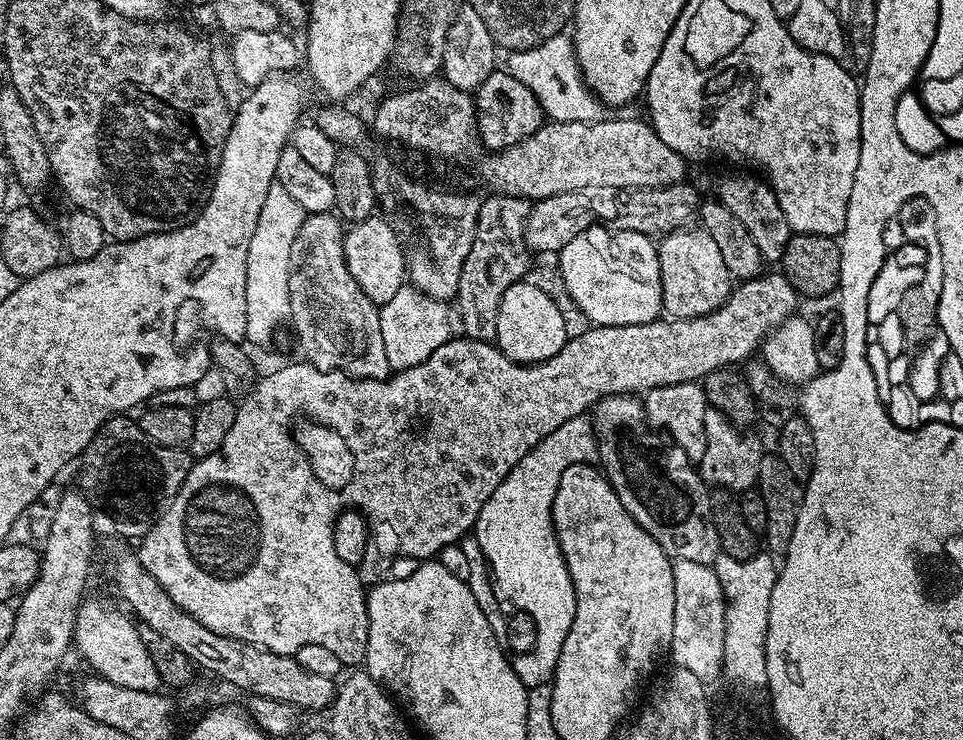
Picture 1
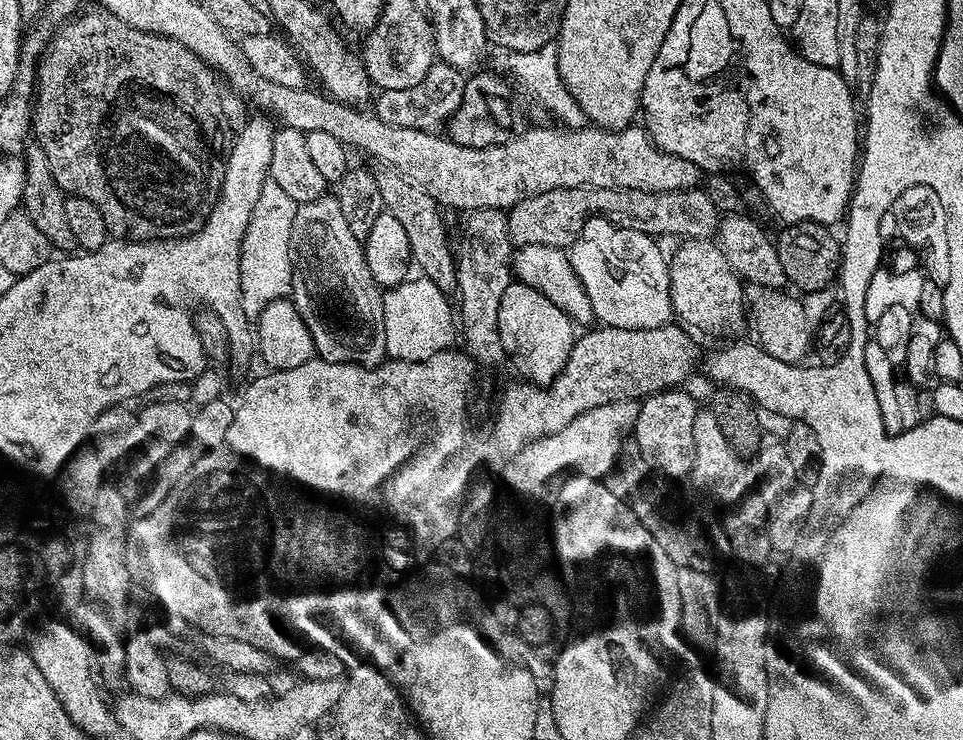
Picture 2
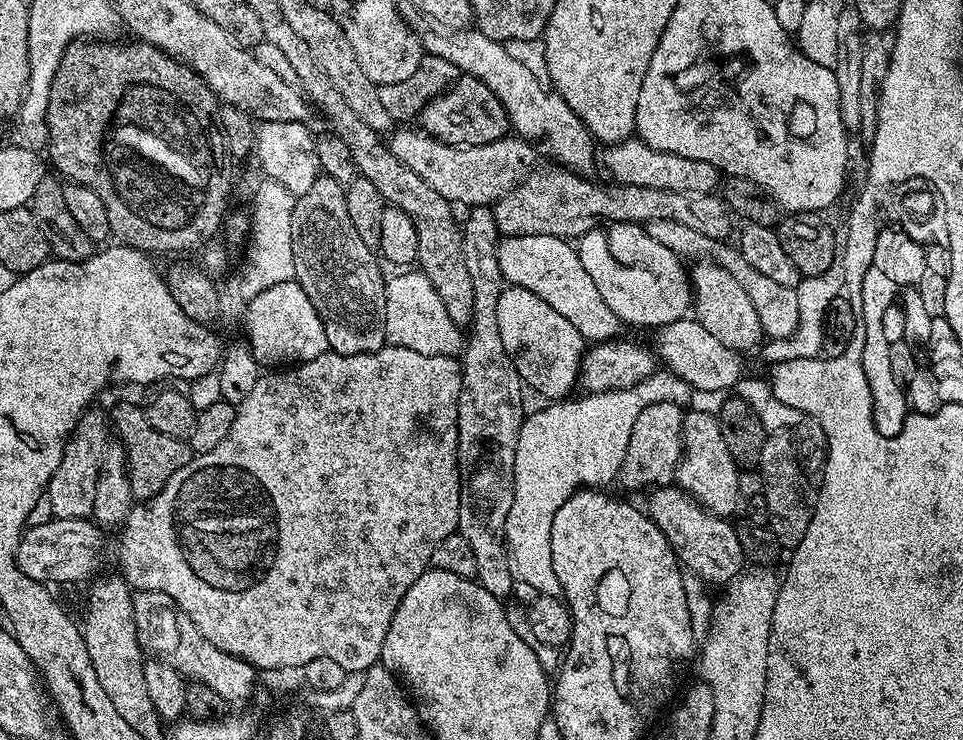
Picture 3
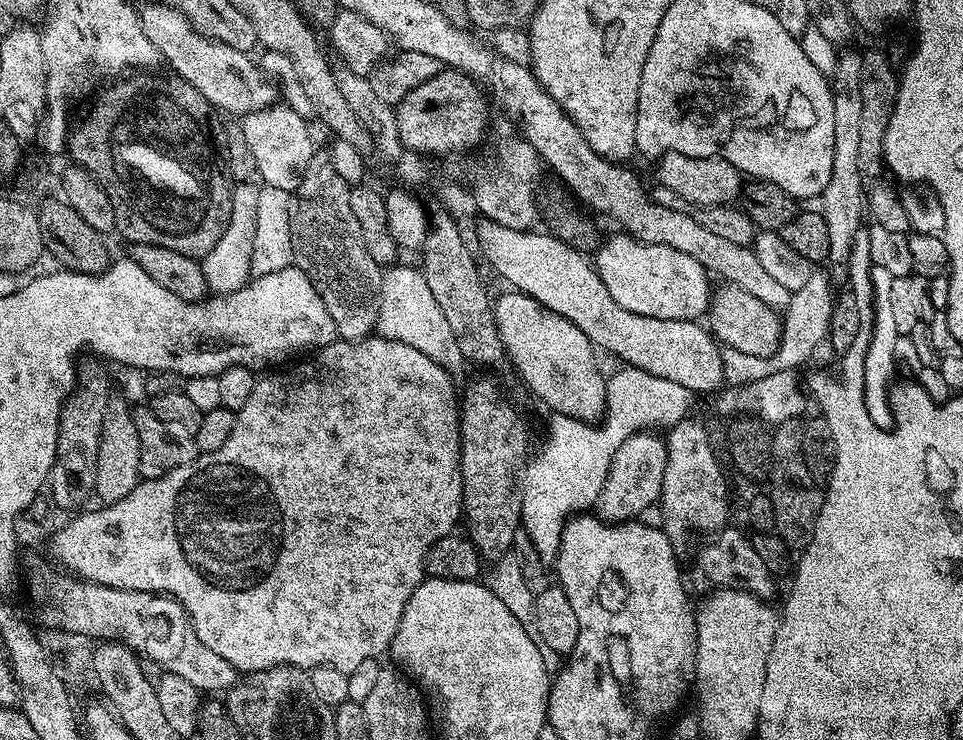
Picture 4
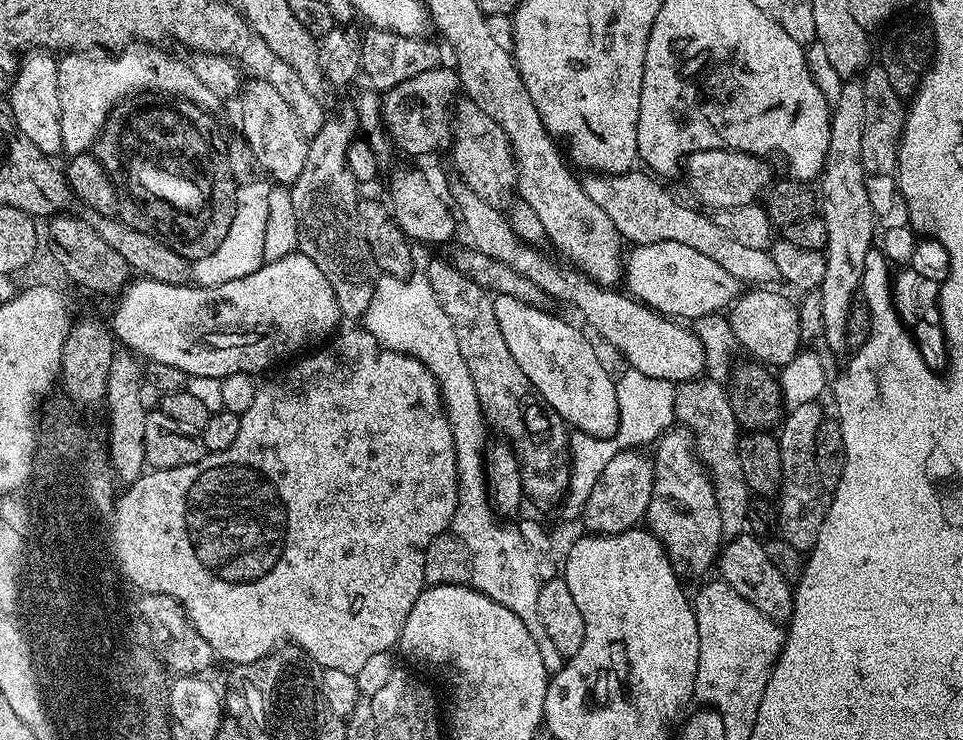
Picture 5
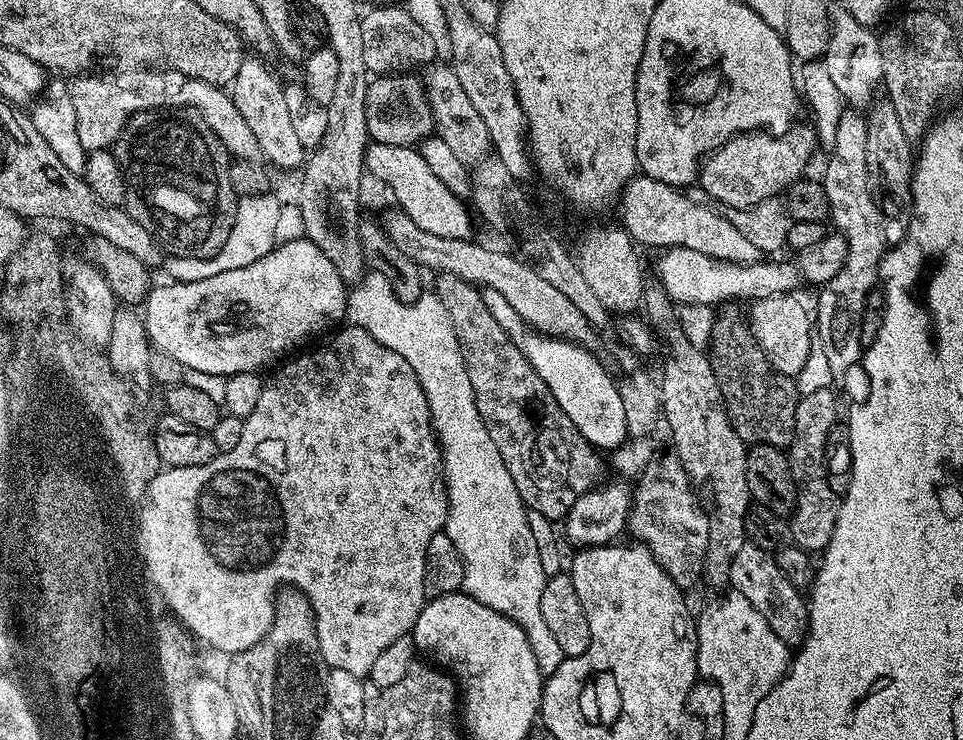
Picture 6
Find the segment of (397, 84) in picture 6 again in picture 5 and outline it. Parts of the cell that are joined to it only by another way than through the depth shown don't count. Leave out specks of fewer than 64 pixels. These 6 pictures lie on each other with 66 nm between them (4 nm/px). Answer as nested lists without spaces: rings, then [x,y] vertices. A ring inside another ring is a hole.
[[[444,67],[431,68],[426,74],[414,74],[414,78],[398,82],[398,86],[387,89],[380,96],[384,128],[393,145],[408,156],[428,156],[435,148],[447,149],[452,143],[454,105],[461,87],[456,68]]]

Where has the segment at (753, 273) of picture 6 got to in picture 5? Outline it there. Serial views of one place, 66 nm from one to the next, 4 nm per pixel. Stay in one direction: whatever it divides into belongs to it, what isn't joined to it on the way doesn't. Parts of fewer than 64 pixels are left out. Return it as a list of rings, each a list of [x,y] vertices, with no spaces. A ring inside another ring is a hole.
[[[654,242],[653,244],[635,245],[623,261],[622,276],[626,284],[628,280],[626,292],[632,299],[639,300],[647,308],[652,308],[654,311],[680,322],[693,322],[700,316],[708,315],[711,312],[723,313],[742,292],[742,285],[734,278],[734,274],[722,270],[722,266],[718,266],[718,262],[712,261],[711,258],[706,258],[706,254],[698,254],[698,250],[694,250],[690,246],[682,246],[682,242]]]

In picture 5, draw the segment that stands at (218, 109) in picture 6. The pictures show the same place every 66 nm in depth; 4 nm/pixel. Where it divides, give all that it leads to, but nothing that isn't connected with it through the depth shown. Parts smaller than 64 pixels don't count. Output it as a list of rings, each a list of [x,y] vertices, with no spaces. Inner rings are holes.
[[[132,42],[119,49],[115,54],[104,54],[108,56],[92,56],[96,54],[89,54],[84,50],[72,50],[67,54],[61,55],[59,59],[55,61],[56,93],[58,94],[58,108],[60,110],[60,146],[65,153],[68,151],[67,155],[69,157],[76,156],[80,153],[87,153],[89,149],[91,149],[92,145],[96,143],[96,139],[100,136],[100,131],[104,129],[104,123],[106,122],[108,115],[112,113],[112,109],[115,108],[117,104],[129,99],[130,94],[144,94],[140,92],[161,92],[161,94],[164,95],[161,97],[188,100],[192,104],[196,104],[199,108],[205,110],[216,110],[216,107],[218,107],[219,104],[222,104],[221,97],[216,96],[212,90],[207,89],[207,87],[199,81],[198,76],[192,72],[192,67],[186,60],[179,60],[178,57],[171,56],[170,53],[163,52],[162,49],[156,47],[160,46],[157,46],[152,42]]]

